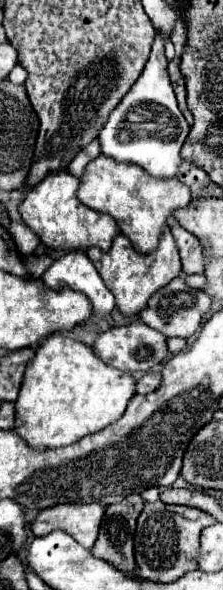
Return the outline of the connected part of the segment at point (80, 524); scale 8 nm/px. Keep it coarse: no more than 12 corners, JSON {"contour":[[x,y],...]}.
{"contour":[[99,503],[55,505],[37,513],[31,533],[63,529],[85,549],[97,539]]}

